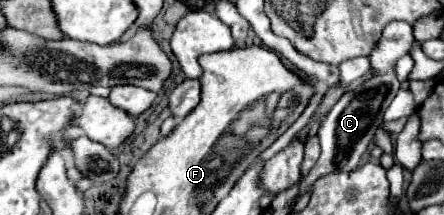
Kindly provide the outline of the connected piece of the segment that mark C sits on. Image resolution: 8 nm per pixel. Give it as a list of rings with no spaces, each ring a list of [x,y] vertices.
[[[391,21],[389,25],[385,25],[385,29],[381,33],[381,39],[377,41],[377,45],[373,47],[371,57],[369,57],[371,67],[375,69],[373,77],[363,81],[355,91],[347,91],[339,99],[339,103],[325,115],[325,119],[321,123],[321,129],[319,129],[321,157],[319,157],[317,165],[309,171],[309,175],[299,181],[301,195],[321,175],[327,175],[327,173],[333,173],[333,171],[353,171],[361,163],[361,157],[369,151],[371,137],[373,137],[375,129],[383,123],[381,115],[385,113],[385,107],[389,107],[389,103],[393,101],[393,97],[397,95],[397,91],[401,87],[401,83],[395,75],[395,63],[397,63],[397,59],[407,55],[413,47],[411,45],[413,43],[411,29],[413,27],[405,21]]]

